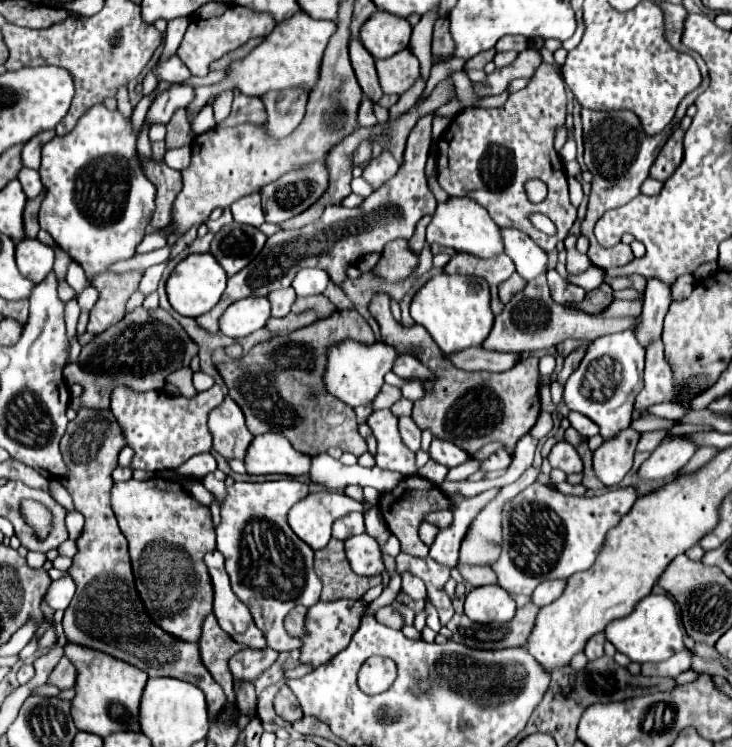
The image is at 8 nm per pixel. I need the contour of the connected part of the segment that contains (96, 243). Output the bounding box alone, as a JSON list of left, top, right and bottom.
[39,104,155,278]

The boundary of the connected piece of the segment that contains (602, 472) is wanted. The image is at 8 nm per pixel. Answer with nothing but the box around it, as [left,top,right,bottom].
[593,426,641,486]

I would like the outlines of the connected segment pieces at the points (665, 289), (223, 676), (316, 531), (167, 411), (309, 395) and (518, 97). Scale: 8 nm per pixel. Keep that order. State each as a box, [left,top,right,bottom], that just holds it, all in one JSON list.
[[633,278,671,348],[199,616,243,702],[289,484,363,550],[111,386,223,482],[215,310,375,456],[437,64,577,252]]

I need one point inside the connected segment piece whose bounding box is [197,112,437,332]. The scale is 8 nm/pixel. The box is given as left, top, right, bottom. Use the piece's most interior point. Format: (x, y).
(342, 237)

